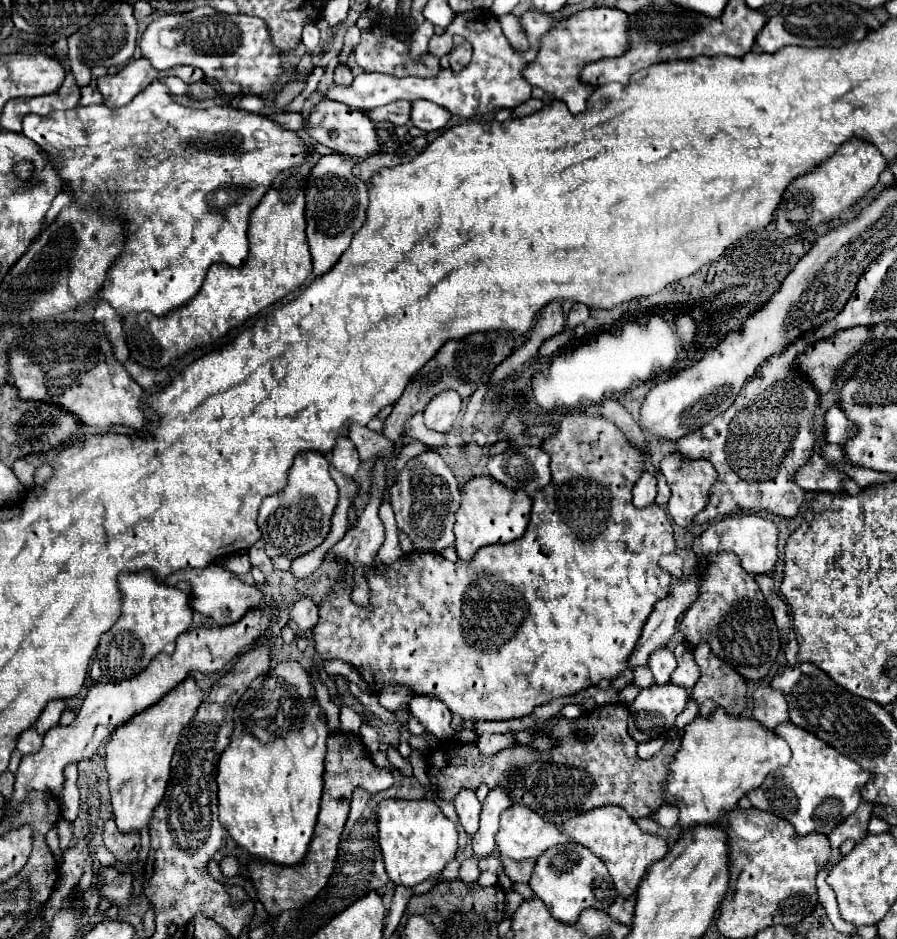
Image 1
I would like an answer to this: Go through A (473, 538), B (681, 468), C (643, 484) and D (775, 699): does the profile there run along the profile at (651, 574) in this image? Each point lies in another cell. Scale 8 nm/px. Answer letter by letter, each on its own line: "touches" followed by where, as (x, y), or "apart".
A: touches (502, 543)
B: touches (669, 516)
C: touches (632, 495)
D: apart

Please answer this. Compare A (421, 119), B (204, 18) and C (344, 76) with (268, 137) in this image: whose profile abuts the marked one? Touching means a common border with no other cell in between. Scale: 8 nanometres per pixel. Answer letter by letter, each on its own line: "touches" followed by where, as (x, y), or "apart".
A: apart
B: touches (216, 84)
C: apart

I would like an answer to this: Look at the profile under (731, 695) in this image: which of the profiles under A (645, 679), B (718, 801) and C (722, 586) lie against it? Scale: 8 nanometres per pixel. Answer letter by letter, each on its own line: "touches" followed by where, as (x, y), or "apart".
A: apart
B: touches (724, 712)
C: touches (722, 659)

